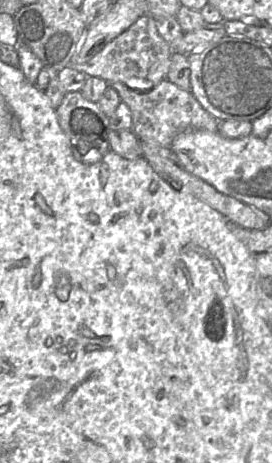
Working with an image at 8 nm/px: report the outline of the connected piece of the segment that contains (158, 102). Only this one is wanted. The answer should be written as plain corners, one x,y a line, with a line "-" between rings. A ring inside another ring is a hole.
167,79
148,92
132,90
124,83
109,84
118,92
121,101
129,107
132,114
132,131
140,142
170,148
174,138
188,129
218,131
220,122
200,105
192,92
180,89

